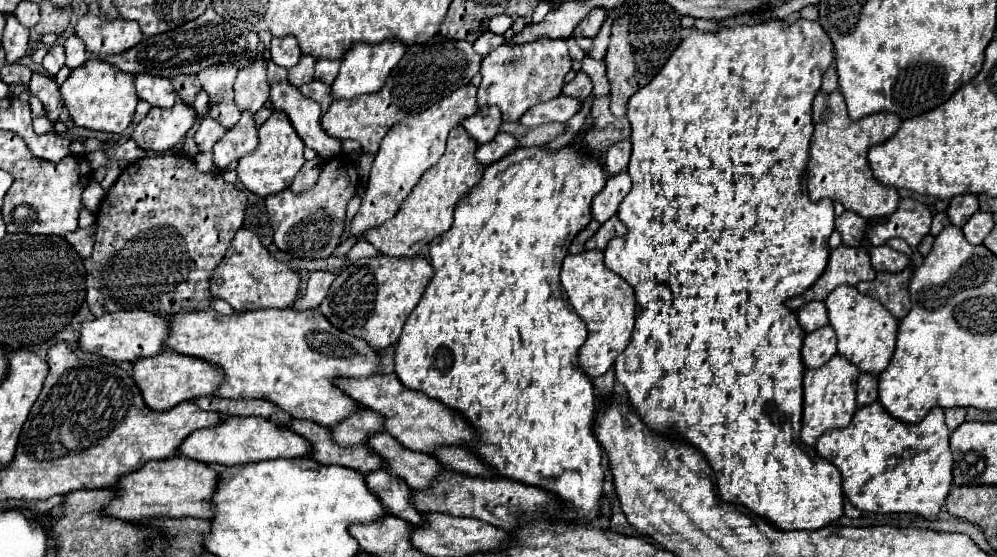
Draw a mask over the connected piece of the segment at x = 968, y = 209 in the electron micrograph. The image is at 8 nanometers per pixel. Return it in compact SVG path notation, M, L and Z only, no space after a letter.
M960 194L952 198L948 208L948 218L954 226L962 228L974 212L978 212L978 198L974 194Z

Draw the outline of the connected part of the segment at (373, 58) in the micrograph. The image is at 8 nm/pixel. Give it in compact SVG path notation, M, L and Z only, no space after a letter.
M384 42L384 44L356 44L350 48L348 56L344 56L342 64L340 64L340 72L332 84L332 98L334 100L342 100L342 98L354 98L360 94L370 94L370 92L378 92L384 82L388 80L392 68L400 62L404 54L404 46L396 44L396 42Z

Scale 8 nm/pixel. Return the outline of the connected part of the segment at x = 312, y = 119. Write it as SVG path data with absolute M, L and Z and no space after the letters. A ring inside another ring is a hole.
M264 58L264 64L266 64L266 72L268 72L268 84L270 84L270 102L276 110L282 110L288 114L290 122L294 124L294 130L302 136L304 144L312 150L318 152L320 158L332 158L336 154L340 154L342 146L340 146L340 140L336 138L330 138L322 124L320 124L320 106L314 102L314 100L308 100L302 96L302 92L298 88L292 88L292 84L288 84L288 78L286 78L286 70L276 66L270 58Z

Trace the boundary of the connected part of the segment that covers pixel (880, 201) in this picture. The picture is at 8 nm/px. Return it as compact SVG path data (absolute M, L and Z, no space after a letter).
M818 92L812 104L812 118L814 136L810 144L810 162L806 168L810 200L818 202L822 198L830 198L832 202L840 202L846 210L852 210L866 220L894 214L900 204L898 190L894 186L884 186L874 178L868 164L868 150L870 146L890 140L902 124L900 118L896 114L872 114L854 122L848 118L840 92Z

